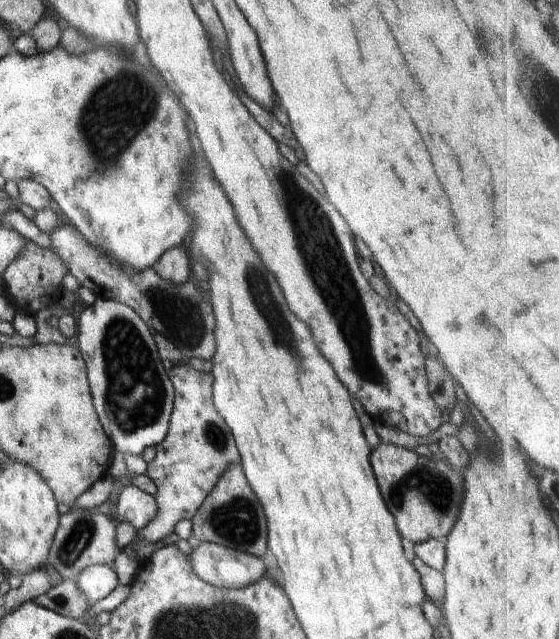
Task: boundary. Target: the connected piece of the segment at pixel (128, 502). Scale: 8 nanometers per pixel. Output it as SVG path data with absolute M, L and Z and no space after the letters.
M132 484L123 486L116 500L118 508L116 517L122 516L123 521L132 524L138 532L156 516L158 510L155 497Z

